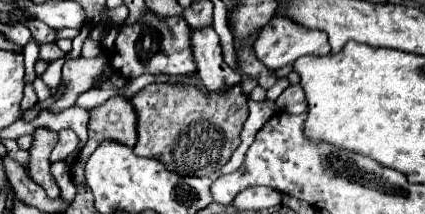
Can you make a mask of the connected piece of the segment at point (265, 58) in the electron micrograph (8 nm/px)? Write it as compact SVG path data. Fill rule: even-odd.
M271 17L269 23L257 35L253 49L255 49L257 59L267 69L281 69L281 67L285 67L285 65L289 65L289 63L293 63L293 61L297 61L299 57L305 57L305 55L329 55L331 53L325 31L315 31L315 29L309 29L309 27L303 27L295 21L291 21L289 17Z

